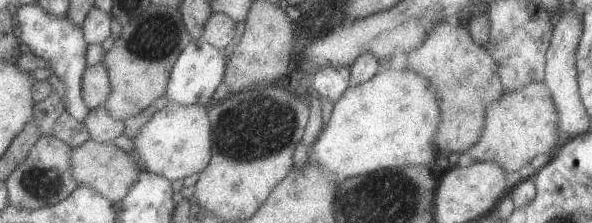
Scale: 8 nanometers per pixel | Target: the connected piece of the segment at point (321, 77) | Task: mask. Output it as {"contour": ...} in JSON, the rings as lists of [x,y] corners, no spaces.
{"contour":[[[332,66],[319,68],[313,75],[312,87],[319,97],[335,104],[351,84],[350,66]]]}

